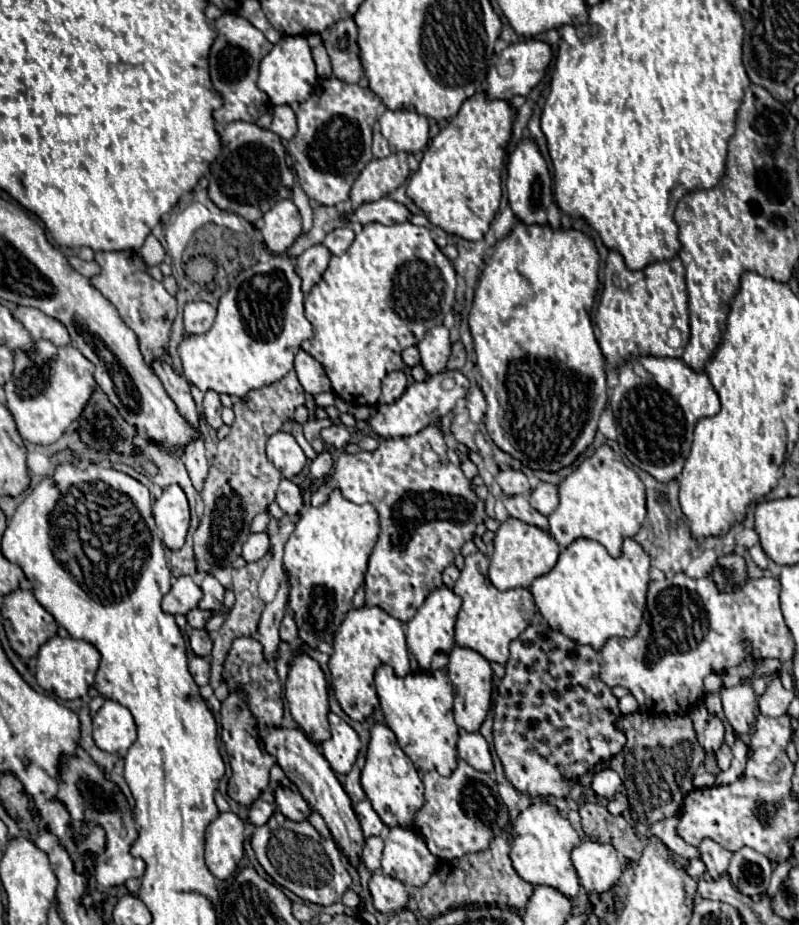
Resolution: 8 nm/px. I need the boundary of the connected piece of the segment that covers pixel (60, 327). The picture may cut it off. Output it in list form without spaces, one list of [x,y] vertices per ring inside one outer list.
[[[17,307],[13,311],[13,315],[17,321],[21,321],[25,325],[25,329],[33,335],[33,339],[47,339],[47,341],[55,343],[57,347],[71,343],[67,327],[61,321],[41,313],[35,307]]]

